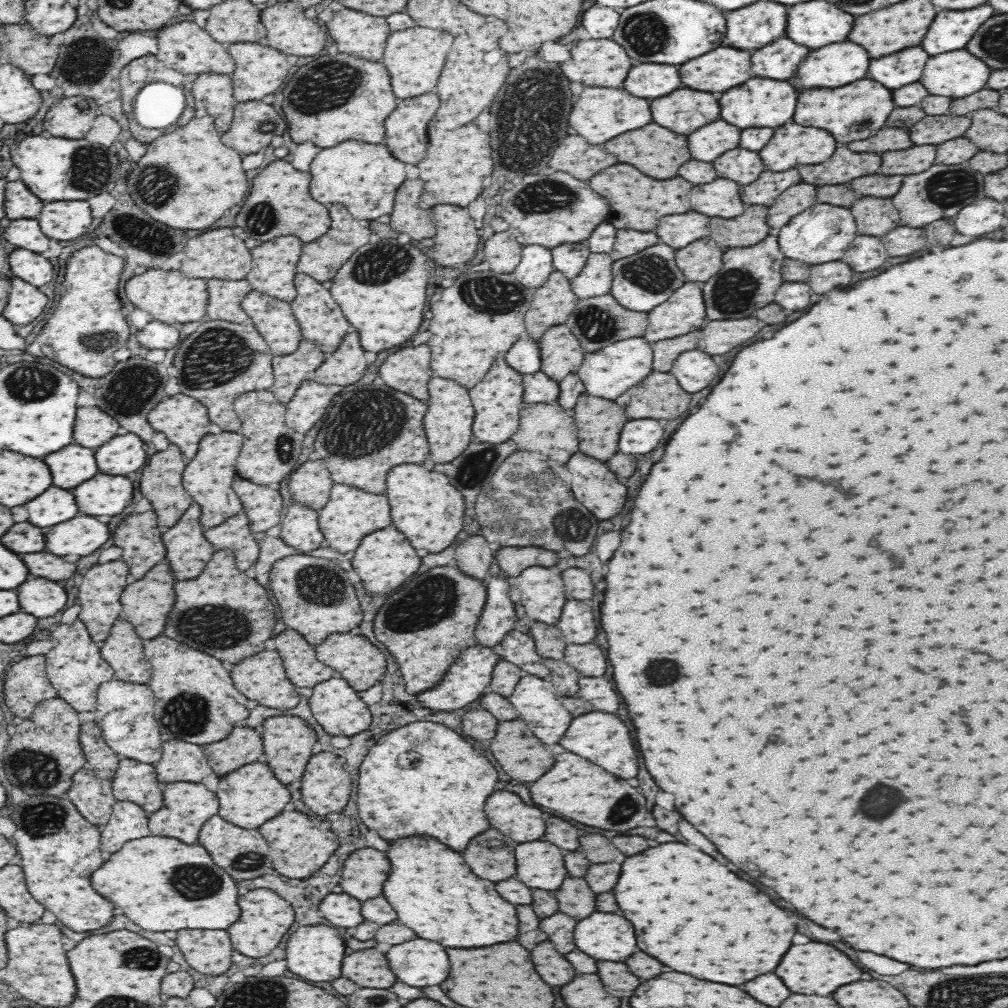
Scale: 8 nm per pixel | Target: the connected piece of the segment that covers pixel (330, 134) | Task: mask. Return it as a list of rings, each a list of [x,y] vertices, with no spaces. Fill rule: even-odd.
[[[336,54],[318,56],[314,62],[292,71],[281,104],[292,140],[298,144],[310,140],[320,148],[332,148],[344,140],[380,144],[384,140],[384,118],[398,104],[390,90],[390,73],[384,68],[382,62]],[[336,100],[336,106],[328,106],[328,102]]]

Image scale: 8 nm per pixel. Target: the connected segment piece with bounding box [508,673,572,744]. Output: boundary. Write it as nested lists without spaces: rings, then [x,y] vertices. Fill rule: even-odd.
[[[527,673],[517,682],[514,692],[508,699],[514,704],[517,712],[520,712],[519,718],[525,720],[526,724],[534,730],[534,734],[546,744],[556,744],[564,736],[566,728],[570,726],[572,714],[564,710],[564,702],[560,702],[560,697],[556,696],[555,684],[546,678]]]

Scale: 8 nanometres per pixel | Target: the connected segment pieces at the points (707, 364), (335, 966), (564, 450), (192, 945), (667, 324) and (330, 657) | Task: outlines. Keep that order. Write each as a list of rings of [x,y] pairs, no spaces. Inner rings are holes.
[[[688,350],[676,358],[672,366],[672,374],[678,378],[680,386],[694,394],[714,382],[714,378],[720,378],[720,368],[712,360],[710,354],[700,350]]]
[[[302,926],[290,936],[286,946],[288,970],[304,980],[314,980],[314,982],[330,982],[340,978],[344,956],[346,956],[344,940],[340,938],[338,930],[330,926]]]
[[[556,402],[554,404],[530,404],[524,405],[519,412],[519,427],[512,440],[518,444],[518,450],[530,451],[548,460],[556,460],[560,464],[566,464],[568,458],[578,452],[578,430],[574,424],[571,409],[562,408]]]
[[[179,930],[176,945],[188,964],[203,975],[220,976],[232,961],[232,942],[226,930]]]
[[[685,282],[672,296],[648,312],[644,338],[648,342],[663,341],[698,330],[706,318],[702,284]]]
[[[332,633],[320,644],[315,645],[316,656],[320,662],[333,668],[337,676],[347,681],[347,683],[358,693],[376,684],[382,672],[386,670],[386,660],[382,652],[370,643],[366,637],[360,635]]]

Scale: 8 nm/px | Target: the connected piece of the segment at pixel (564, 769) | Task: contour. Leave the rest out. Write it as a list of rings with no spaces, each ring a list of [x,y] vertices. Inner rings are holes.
[[[564,752],[564,754],[556,756],[554,768],[548,770],[548,774],[544,774],[540,780],[526,784],[526,786],[532,794],[534,804],[538,804],[542,808],[554,808],[558,812],[572,812],[572,808],[574,808],[574,814],[556,814],[556,816],[570,818],[570,820],[582,822],[586,826],[626,832],[630,828],[636,828],[648,814],[646,798],[638,792],[638,788],[632,788],[626,782],[620,784],[620,780],[616,780],[604,768],[600,768],[572,752]],[[626,794],[628,794],[628,802],[606,802],[606,800],[616,800]]]

